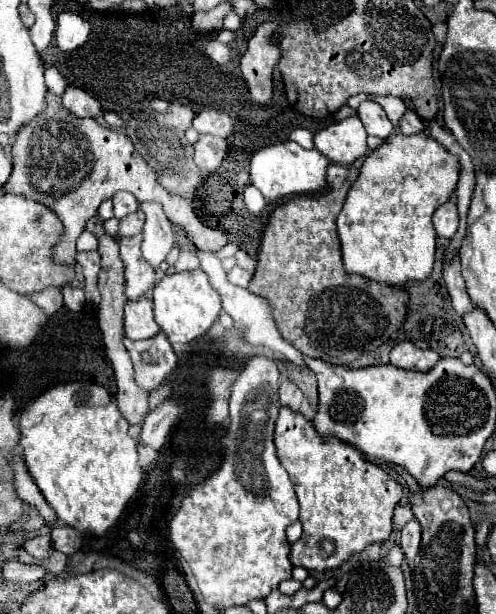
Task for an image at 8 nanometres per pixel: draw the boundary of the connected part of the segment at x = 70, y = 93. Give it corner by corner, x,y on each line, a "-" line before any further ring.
67,86
65,94
63,94
63,106
67,106
67,110
75,112
75,116
83,116
83,118
97,118
99,114
103,114
103,108
99,102
95,102
95,98
91,94
87,94
85,90
77,88
77,86

